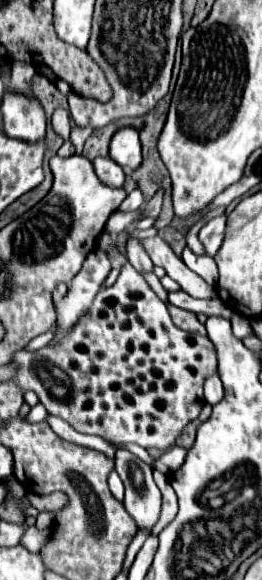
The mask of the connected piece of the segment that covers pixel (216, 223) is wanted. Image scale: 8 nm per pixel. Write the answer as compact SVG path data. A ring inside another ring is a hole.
M225 215L213 217L213 219L209 219L209 221L201 227L201 231L199 231L199 241L203 243L205 255L209 255L209 257L213 257L213 255L219 251L221 243L223 243L225 219L227 219Z

